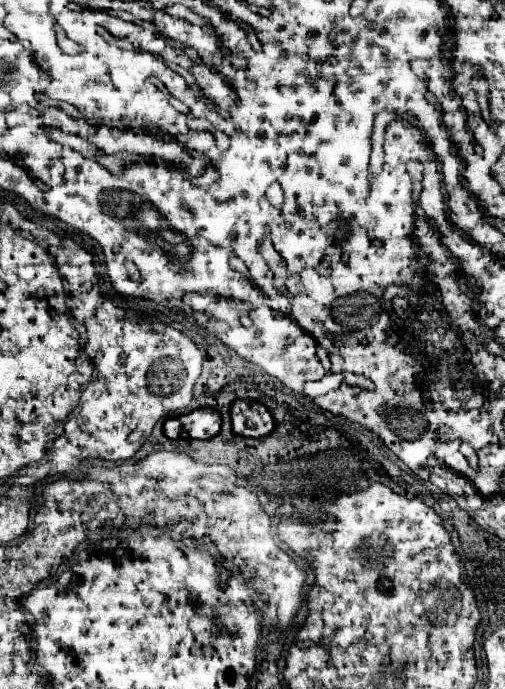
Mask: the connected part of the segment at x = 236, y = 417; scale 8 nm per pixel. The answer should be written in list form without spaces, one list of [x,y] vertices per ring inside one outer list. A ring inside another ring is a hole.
[[[236,400],[232,404],[232,432],[248,438],[262,438],[274,430],[268,408],[256,400]]]

